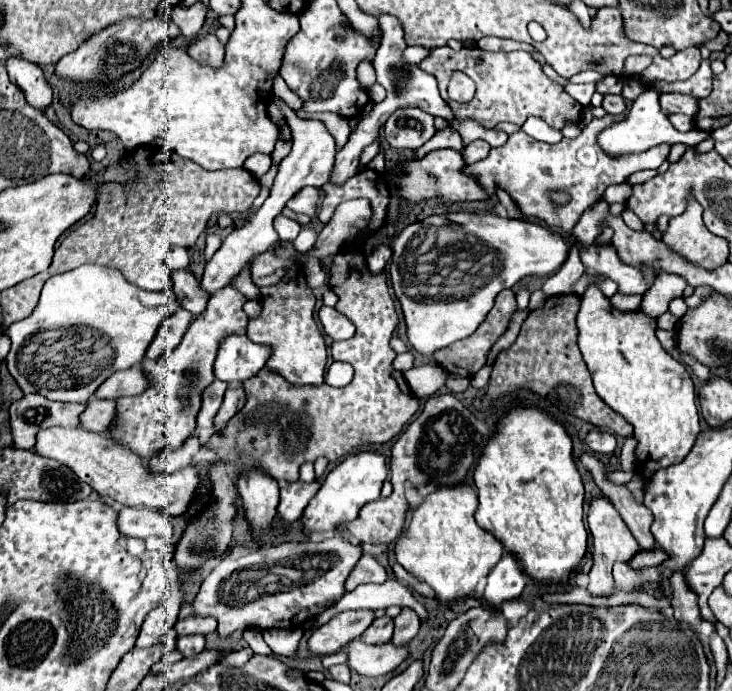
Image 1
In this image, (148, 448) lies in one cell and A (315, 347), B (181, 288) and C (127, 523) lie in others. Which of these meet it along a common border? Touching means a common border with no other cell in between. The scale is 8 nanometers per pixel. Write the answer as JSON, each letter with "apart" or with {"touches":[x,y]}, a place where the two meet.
{"A":{"touches":[246,326]},"B":{"touches":[204,310]},"C":"apart"}

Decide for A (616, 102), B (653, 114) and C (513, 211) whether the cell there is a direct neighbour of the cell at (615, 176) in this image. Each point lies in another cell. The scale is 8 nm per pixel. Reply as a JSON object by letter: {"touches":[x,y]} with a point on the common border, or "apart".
{"A":{"touches":[615,114]},"B":{"touches":[627,153]},"C":{"touches":[511,199]}}

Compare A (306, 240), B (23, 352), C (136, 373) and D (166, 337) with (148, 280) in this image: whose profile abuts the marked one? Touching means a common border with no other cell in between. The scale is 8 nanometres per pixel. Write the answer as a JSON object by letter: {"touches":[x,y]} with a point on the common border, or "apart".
{"A":"apart","B":{"touches":[152,291]},"C":"apart","D":"apart"}

